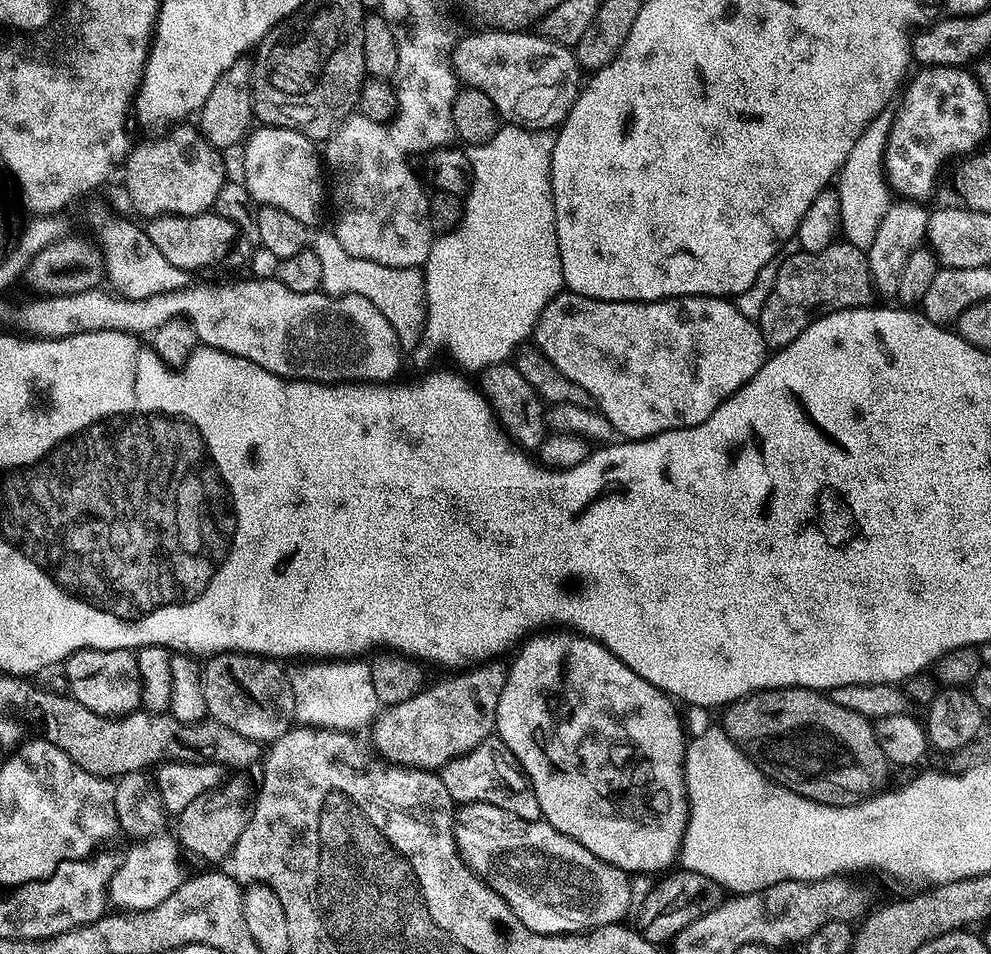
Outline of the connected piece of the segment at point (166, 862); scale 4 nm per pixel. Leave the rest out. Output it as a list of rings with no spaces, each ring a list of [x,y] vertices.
[[[171,835],[152,836],[149,840],[133,843],[124,861],[111,873],[107,886],[107,903],[122,912],[141,912],[156,908],[158,902],[166,902],[170,894],[182,882],[178,845]]]

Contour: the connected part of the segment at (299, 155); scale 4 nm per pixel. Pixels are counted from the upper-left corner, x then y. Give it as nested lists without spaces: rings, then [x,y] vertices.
[[[263,125],[257,129],[243,145],[242,180],[250,190],[252,200],[261,205],[273,204],[305,226],[312,226],[320,216],[323,202],[326,202],[324,164],[315,141],[289,128]]]

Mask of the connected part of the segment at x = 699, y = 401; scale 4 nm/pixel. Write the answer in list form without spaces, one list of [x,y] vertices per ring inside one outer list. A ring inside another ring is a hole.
[[[561,290],[548,303],[546,310],[542,310],[534,329],[534,344],[560,373],[592,395],[595,407],[604,413],[604,417],[616,427],[617,433],[625,441],[646,440],[650,436],[657,436],[663,432],[693,428],[706,422],[706,418],[710,418],[710,414],[714,414],[714,410],[718,410],[718,406],[722,406],[726,398],[734,395],[739,388],[745,387],[750,382],[750,378],[758,374],[758,370],[766,359],[766,345],[760,333],[759,323],[742,315],[731,299],[718,296],[672,296],[668,300],[614,302],[586,298],[579,296],[577,292]]]

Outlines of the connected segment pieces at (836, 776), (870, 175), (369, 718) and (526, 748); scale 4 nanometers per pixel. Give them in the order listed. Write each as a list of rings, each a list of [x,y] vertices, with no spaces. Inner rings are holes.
[[[764,688],[727,705],[723,712],[722,727],[728,737],[751,758],[765,777],[772,779],[773,776],[777,785],[789,788],[799,796],[841,808],[871,800],[887,785],[884,783],[888,780],[890,765],[882,754],[882,746],[878,746],[873,721],[862,714],[854,714],[854,710],[846,710],[846,706],[830,702],[823,691],[815,688]]]
[[[885,110],[872,119],[862,138],[854,142],[850,158],[846,158],[838,173],[838,183],[834,191],[840,203],[839,231],[843,239],[855,248],[866,250],[870,246],[890,205],[890,185],[884,167],[884,152],[888,149],[893,117],[891,111]]]
[[[344,664],[344,666],[330,666],[330,670],[320,670],[322,676],[326,680],[330,680],[326,684],[326,688],[300,688],[298,682],[294,680],[292,684],[296,684],[295,694],[295,716],[296,720],[305,727],[321,727],[321,728],[332,728],[344,731],[344,720],[348,720],[348,716],[356,716],[356,732],[367,729],[374,721],[380,710],[380,703],[377,698],[377,694],[374,691],[374,684],[372,678],[371,665],[360,666],[360,664]]]
[[[548,630],[543,634],[533,635],[528,642],[529,644],[517,654],[512,669],[507,669],[502,686],[502,698],[498,698],[494,732],[508,747],[510,754],[520,765],[521,772],[532,784],[534,794],[538,798],[543,823],[554,826],[554,830],[586,846],[590,854],[602,858],[606,863],[613,864],[629,874],[653,874],[652,872],[658,871],[659,868],[667,869],[669,867],[667,864],[677,859],[680,843],[684,841],[684,827],[688,824],[688,791],[684,785],[686,735],[684,736],[684,728],[680,725],[680,716],[676,713],[677,705],[673,697],[662,689],[655,688],[650,682],[646,682],[646,678],[634,674],[630,666],[622,663],[599,640],[594,640],[575,630]]]

